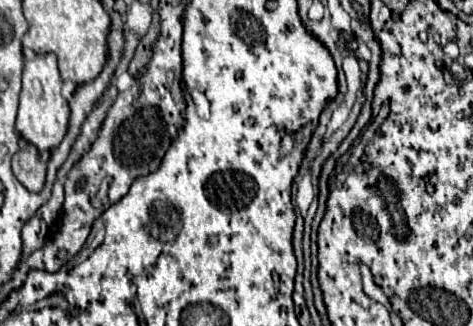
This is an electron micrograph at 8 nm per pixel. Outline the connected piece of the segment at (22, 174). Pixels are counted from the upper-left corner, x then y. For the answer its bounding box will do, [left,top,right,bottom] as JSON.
[13,138,45,192]

